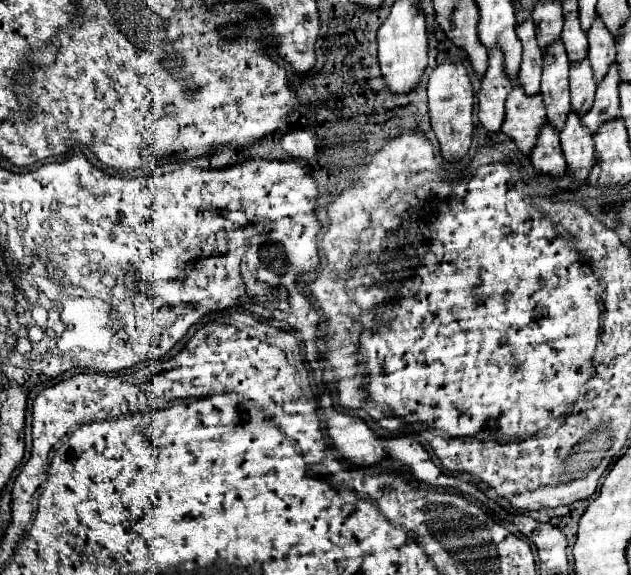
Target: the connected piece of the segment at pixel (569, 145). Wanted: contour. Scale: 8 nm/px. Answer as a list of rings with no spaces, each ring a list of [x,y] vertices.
[[[569,112],[559,136],[569,172],[573,172],[575,178],[581,182],[587,180],[589,166],[593,166],[595,148],[593,148],[593,136],[589,134],[589,128],[583,126],[577,112]]]

